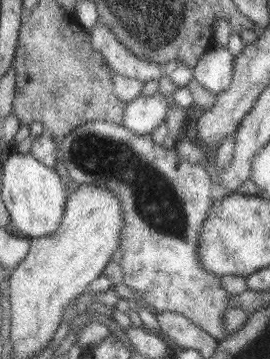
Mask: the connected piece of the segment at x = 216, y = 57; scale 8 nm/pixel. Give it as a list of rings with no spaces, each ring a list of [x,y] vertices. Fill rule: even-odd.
[[[213,46],[193,65],[192,77],[214,95],[225,91],[232,81],[233,55],[222,46]]]

